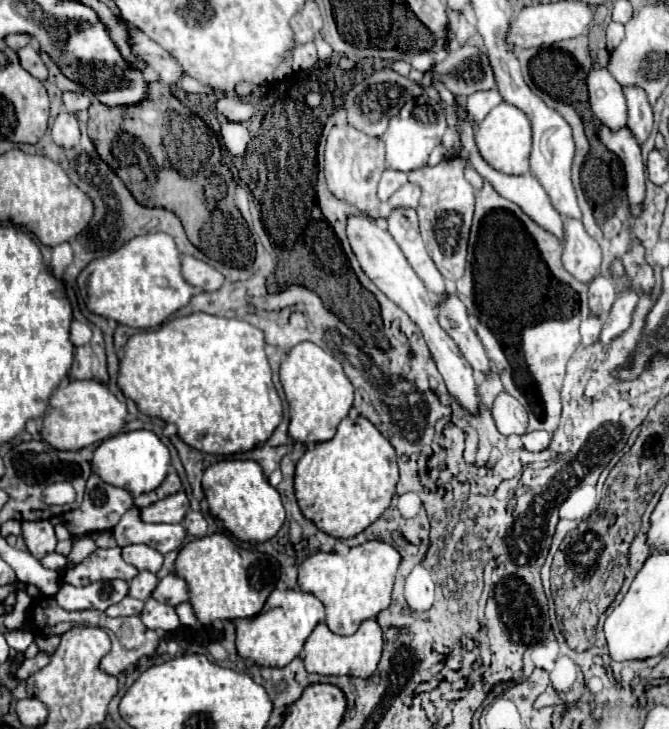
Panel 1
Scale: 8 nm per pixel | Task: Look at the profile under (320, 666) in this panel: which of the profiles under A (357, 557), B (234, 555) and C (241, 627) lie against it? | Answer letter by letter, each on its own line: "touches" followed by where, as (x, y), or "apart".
A: touches (346, 635)
B: apart
C: touches (308, 637)

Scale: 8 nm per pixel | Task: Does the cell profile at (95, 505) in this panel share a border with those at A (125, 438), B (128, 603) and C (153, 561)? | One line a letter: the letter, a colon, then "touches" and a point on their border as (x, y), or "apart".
A: touches (113, 485)
B: apart
C: apart

